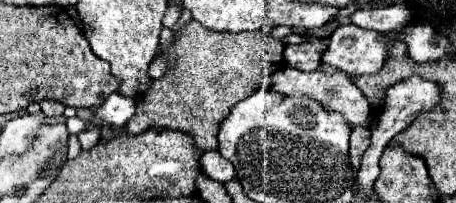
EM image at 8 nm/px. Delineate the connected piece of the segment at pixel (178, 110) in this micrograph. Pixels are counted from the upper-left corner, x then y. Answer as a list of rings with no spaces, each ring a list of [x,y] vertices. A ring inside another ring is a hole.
[[[191,20],[183,28],[179,28],[179,32],[173,38],[171,50],[165,56],[169,66],[167,66],[163,78],[153,80],[149,90],[135,98],[137,100],[137,112],[131,116],[125,130],[129,134],[141,134],[149,128],[183,130],[195,138],[195,144],[201,152],[217,150],[217,128],[229,116],[231,108],[237,102],[251,96],[255,90],[259,90],[267,76],[271,76],[273,72],[277,72],[285,66],[283,64],[283,48],[285,46],[281,44],[281,40],[265,36],[265,32],[269,32],[269,30],[263,28],[259,32],[237,32],[237,34],[215,32],[215,30],[201,26],[195,20]]]

